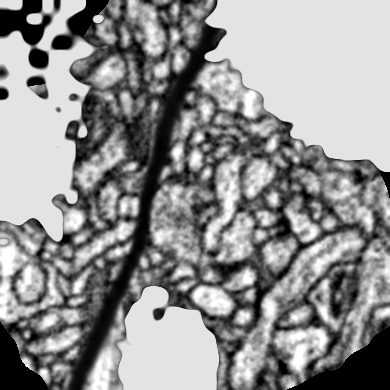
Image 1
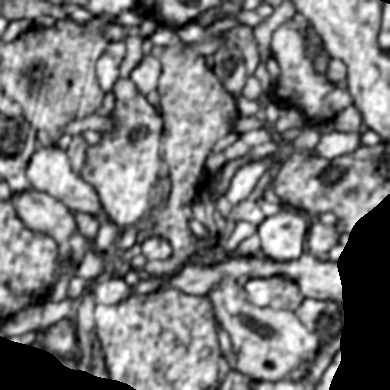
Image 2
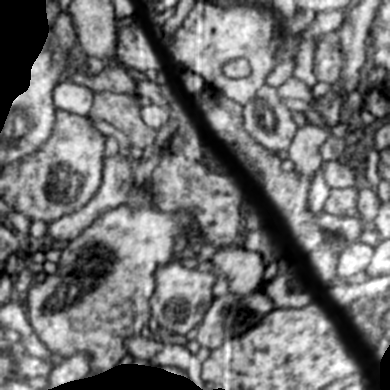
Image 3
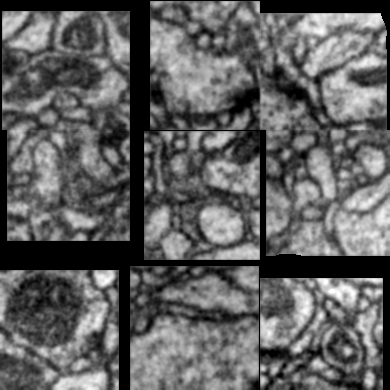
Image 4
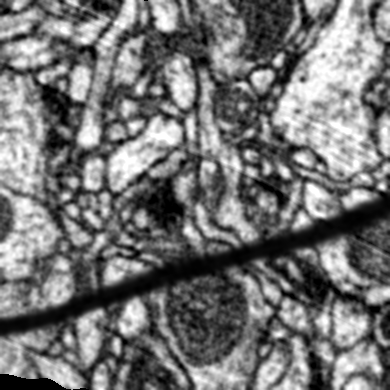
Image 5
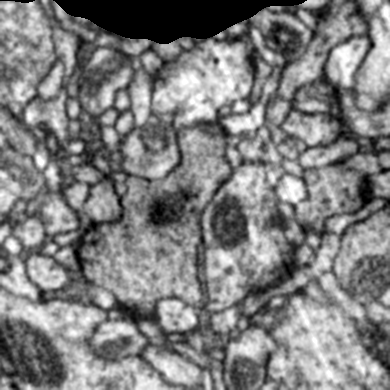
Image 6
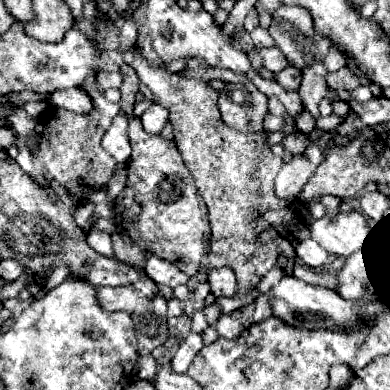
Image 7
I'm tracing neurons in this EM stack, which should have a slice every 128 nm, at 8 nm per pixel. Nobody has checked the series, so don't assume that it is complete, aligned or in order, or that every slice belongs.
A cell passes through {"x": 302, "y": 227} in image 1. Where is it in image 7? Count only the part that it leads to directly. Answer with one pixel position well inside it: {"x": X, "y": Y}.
{"x": 352, "y": 283}

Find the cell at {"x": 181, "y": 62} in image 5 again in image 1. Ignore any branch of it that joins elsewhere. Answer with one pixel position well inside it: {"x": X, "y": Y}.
{"x": 214, "y": 301}

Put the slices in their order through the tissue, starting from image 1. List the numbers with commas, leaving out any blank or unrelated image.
1, 5, 4, 2, 7, 6, 3

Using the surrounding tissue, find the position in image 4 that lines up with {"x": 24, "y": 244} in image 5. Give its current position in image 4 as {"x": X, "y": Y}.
{"x": 295, "y": 234}

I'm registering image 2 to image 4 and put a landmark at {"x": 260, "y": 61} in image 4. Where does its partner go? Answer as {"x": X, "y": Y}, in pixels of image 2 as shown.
{"x": 181, "y": 284}

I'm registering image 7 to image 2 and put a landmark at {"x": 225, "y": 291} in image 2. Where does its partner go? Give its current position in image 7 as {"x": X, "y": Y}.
{"x": 306, "y": 300}

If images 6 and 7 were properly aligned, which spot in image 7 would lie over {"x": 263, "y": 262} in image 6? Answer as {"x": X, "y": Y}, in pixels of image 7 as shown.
{"x": 137, "y": 220}

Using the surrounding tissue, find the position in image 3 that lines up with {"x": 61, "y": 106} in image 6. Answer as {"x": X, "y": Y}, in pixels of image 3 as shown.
{"x": 362, "y": 84}

